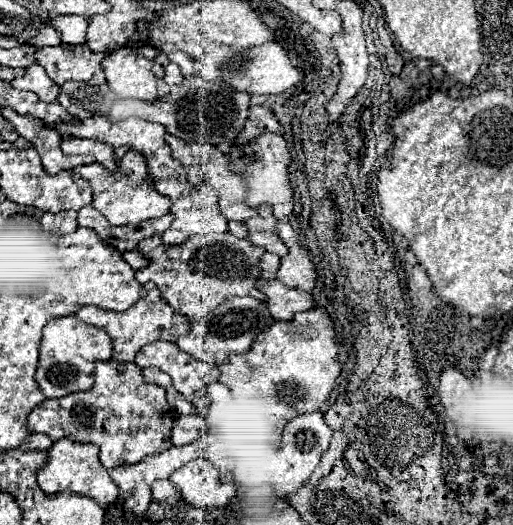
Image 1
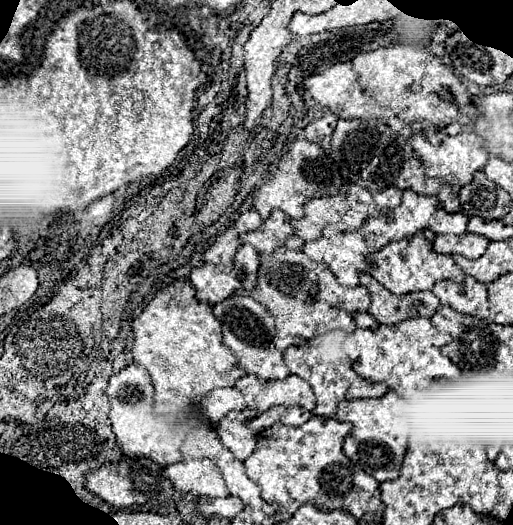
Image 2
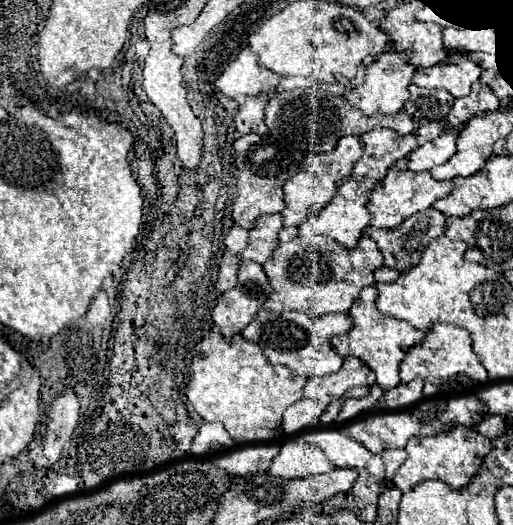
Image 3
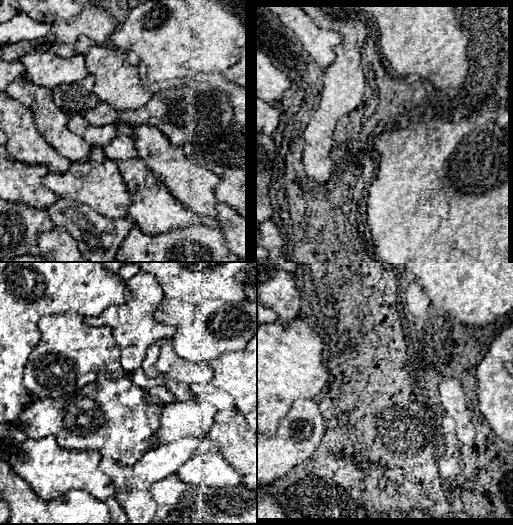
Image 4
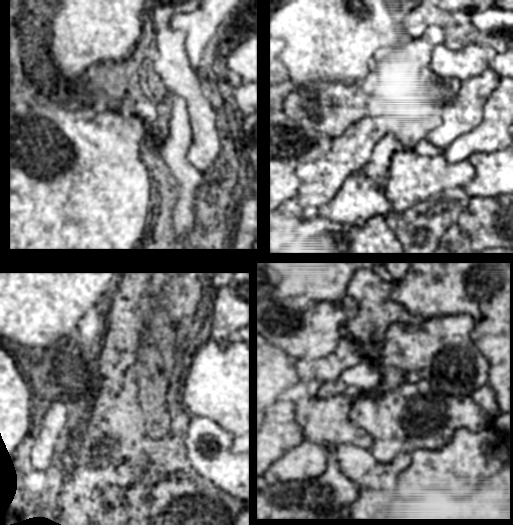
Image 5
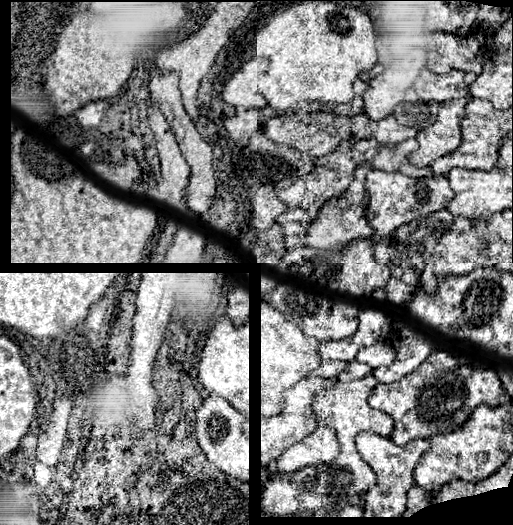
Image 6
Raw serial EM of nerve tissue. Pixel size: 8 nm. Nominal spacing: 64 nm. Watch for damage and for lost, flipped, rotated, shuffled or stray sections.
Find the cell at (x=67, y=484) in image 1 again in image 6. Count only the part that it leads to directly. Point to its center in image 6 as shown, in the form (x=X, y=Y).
(x=489, y=439)

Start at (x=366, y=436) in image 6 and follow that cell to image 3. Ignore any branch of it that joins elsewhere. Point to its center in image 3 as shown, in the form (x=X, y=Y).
(x=376, y=472)

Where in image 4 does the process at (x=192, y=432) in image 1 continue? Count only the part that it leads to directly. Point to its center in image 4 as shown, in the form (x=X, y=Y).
(x=192, y=419)

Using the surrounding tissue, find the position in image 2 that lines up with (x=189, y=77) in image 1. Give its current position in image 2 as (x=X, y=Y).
(x=404, y=131)

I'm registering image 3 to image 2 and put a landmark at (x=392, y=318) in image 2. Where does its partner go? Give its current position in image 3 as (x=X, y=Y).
(x=404, y=253)

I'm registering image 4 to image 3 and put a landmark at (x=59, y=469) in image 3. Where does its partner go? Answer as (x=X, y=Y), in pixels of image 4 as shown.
(x=459, y=447)

